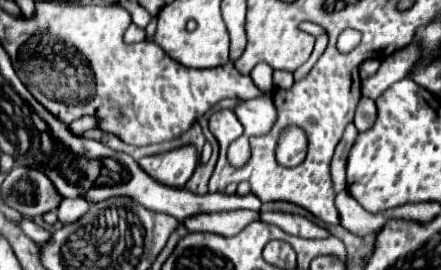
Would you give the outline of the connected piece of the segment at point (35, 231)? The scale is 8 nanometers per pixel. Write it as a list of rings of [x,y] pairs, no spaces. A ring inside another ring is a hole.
[[[23,219],[23,221],[21,221],[21,229],[23,229],[39,247],[43,247],[43,243],[49,243],[49,239],[51,239],[51,233],[45,231],[43,227],[35,225],[31,219]]]

